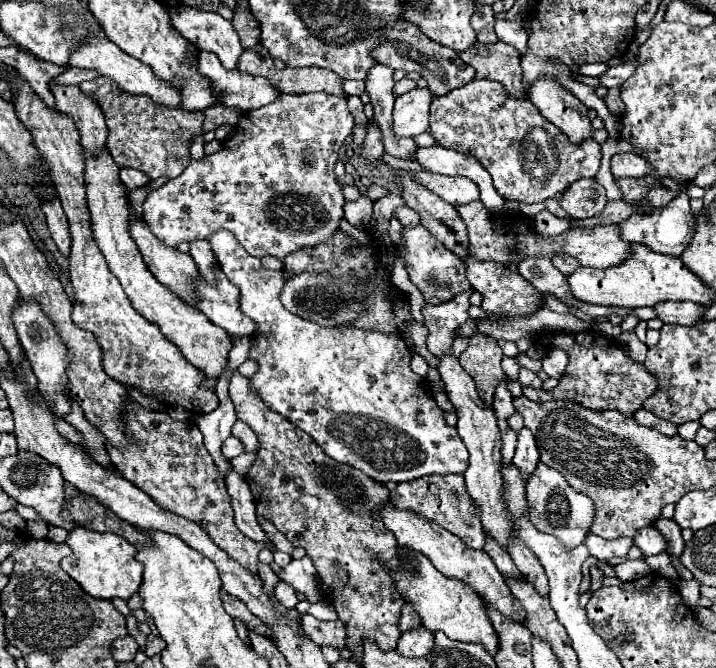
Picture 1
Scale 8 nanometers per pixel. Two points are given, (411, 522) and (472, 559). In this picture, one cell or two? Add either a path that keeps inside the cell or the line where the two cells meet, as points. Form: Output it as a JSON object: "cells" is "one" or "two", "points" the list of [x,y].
{"cells":"one","points":[[468,561]]}

